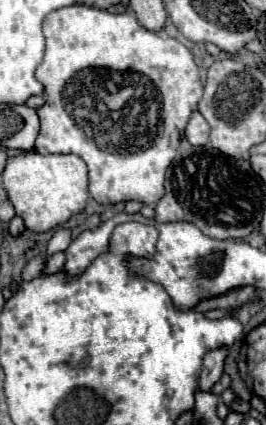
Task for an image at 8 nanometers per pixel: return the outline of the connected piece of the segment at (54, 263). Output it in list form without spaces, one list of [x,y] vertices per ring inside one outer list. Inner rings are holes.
[[[51,254],[45,258],[45,268],[43,268],[43,274],[55,274],[65,262],[65,256],[63,254]]]

